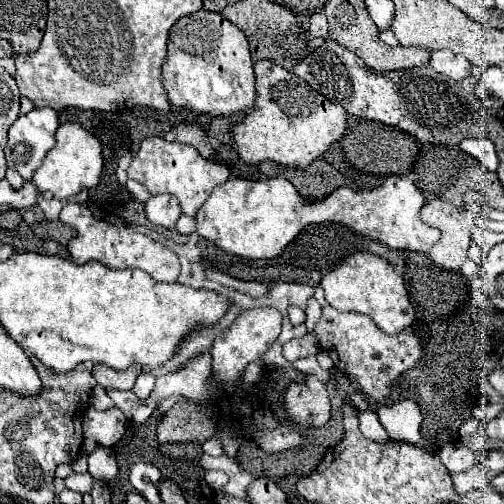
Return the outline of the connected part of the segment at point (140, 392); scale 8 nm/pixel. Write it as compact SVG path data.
M143 371L143 373L137 377L133 391L135 391L135 395L137 395L139 399L147 399L147 397L151 395L153 387L155 387L155 375L149 373L149 371Z

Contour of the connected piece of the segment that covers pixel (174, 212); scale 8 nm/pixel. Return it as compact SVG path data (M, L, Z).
M161 193L161 195L151 195L151 199L145 203L145 213L151 223L173 229L175 221L181 215L181 209L173 195Z

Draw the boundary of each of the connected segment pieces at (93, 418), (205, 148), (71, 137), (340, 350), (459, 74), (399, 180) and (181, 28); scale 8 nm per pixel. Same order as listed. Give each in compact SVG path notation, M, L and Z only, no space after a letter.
M89 407L83 415L83 437L95 439L105 447L113 447L125 433L125 415L113 407L97 411Z
M177 125L169 133L165 133L165 139L167 141L177 141L177 143L193 145L195 149L201 151L203 157L209 157L211 155L209 139L207 139L205 131L201 127L197 127L197 125Z
M63 123L55 133L55 147L47 151L41 167L33 175L33 183L39 191L51 191L57 199L71 199L81 189L97 187L103 171L101 143L87 133L79 123Z
M323 307L323 315L315 327L315 333L319 337L321 351L335 359L337 369L353 377L361 391L375 401L387 399L399 375L423 359L419 339L413 333L387 335L367 315L361 313L339 313L333 307Z
M433 51L429 57L429 65L437 73L451 79L463 79L471 75L471 63L465 57L455 55L451 51Z
M389 175L381 187L371 191L339 187L327 199L313 205L303 203L295 187L283 177L263 181L233 177L215 187L207 203L199 207L195 215L195 233L213 241L227 253L247 259L273 259L281 255L305 227L319 223L343 223L345 227L381 241L387 247L427 253L429 247L439 241L439 231L427 227L419 219L426 201L413 181L399 175Z
M195 11L191 15L181 17L169 31L167 41L167 57L163 61L163 85L167 89L167 97L171 105L185 107L197 113L211 113L211 115L233 115L243 109L251 109L255 103L255 73L253 61L249 53L249 41L245 33L227 21L221 13L215 11Z

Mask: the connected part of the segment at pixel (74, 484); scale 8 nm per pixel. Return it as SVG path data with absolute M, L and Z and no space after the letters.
M71 473L67 479L65 479L65 485L77 493L89 493L91 487L93 487L93 477L91 473Z

